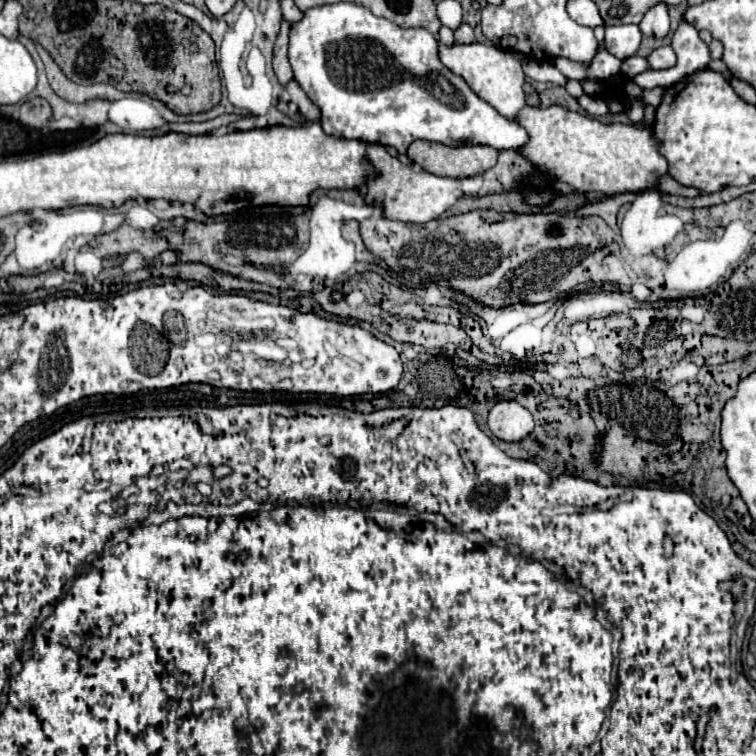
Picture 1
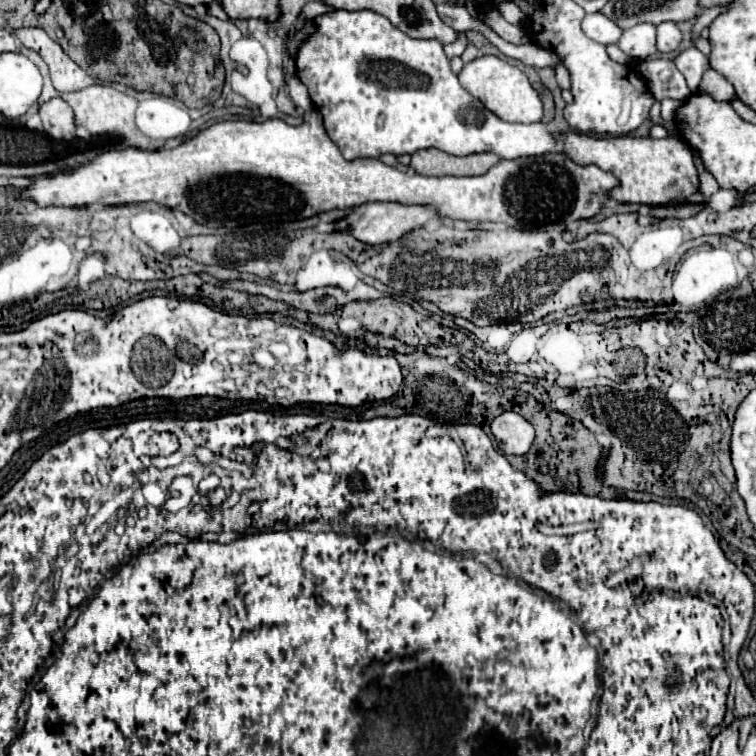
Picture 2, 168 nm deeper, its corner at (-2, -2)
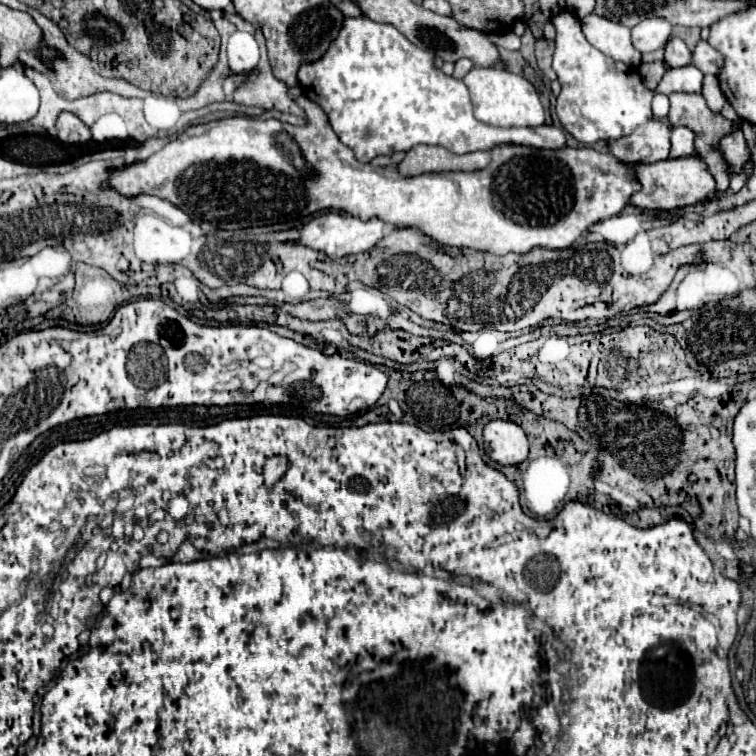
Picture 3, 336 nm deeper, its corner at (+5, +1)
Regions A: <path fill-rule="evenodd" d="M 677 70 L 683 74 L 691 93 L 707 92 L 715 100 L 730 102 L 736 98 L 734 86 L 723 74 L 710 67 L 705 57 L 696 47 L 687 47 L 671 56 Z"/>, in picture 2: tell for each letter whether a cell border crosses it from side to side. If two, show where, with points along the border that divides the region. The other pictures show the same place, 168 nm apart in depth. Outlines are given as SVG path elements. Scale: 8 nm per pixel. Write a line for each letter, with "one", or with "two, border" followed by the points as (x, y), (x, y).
A: two, border (709, 67), (702, 73), (698, 83), (698, 90)

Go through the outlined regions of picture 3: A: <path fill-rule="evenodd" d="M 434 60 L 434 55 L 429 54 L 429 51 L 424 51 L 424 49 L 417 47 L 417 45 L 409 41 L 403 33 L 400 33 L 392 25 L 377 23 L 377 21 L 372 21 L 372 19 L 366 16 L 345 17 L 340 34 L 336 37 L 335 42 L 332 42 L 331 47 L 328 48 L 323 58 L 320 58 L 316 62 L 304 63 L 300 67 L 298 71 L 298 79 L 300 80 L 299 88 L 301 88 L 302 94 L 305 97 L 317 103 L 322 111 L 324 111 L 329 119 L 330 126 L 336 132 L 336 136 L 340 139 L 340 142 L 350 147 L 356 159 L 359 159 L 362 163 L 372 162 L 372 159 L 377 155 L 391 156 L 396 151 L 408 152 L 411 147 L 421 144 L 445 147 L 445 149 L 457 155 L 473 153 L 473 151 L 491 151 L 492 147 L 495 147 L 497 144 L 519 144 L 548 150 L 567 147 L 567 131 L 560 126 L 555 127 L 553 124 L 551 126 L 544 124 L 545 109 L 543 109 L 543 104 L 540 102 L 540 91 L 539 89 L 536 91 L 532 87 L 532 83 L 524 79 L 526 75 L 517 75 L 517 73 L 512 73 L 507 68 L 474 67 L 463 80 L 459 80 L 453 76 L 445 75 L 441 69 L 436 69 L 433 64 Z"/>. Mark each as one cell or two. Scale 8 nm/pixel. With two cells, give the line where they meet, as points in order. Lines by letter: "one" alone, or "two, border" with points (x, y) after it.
A: two, border (463, 80), (472, 103), (472, 112), (478, 120), (503, 127), (544, 125)

